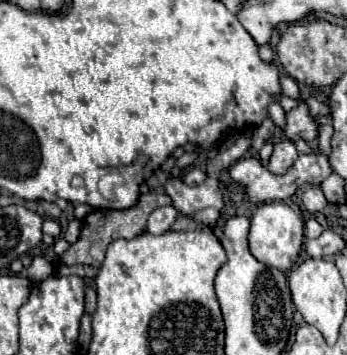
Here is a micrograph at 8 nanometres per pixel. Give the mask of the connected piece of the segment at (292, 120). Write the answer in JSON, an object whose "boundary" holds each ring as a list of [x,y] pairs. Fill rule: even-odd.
{"boundary":[[[301,101],[297,109],[285,113],[285,129],[283,129],[283,135],[289,141],[297,141],[297,139],[311,141],[311,139],[317,137],[317,125],[315,125],[313,117],[309,115],[305,101]]]}

